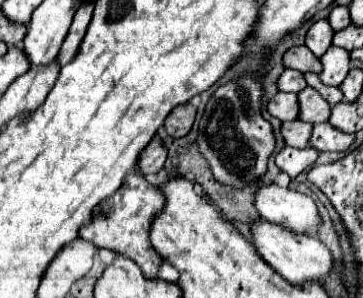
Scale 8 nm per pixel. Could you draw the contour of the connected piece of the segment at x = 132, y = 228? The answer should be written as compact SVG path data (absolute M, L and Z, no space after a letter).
M130 173L124 179L118 193L110 195L94 209L94 219L92 219L92 223L88 223L80 229L80 237L86 241L92 241L96 247L106 247L110 251L126 255L142 269L142 273L148 279L152 279L152 277L156 277L162 257L152 247L148 235L150 235L150 221L160 209L162 209L162 193L158 191L158 187L148 183L142 175Z

